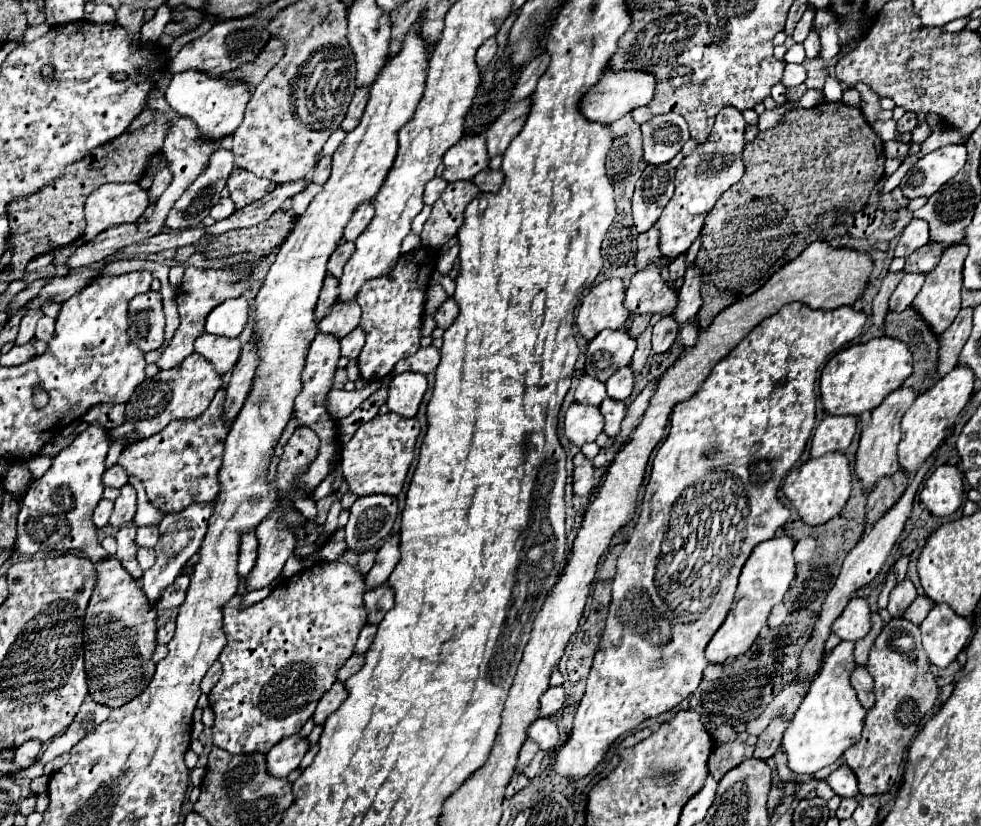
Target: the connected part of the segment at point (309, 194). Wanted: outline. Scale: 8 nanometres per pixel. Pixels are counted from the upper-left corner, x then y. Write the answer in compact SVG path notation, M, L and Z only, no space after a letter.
M307 184L299 194L295 194L293 198L291 198L291 210L293 210L293 214L303 214L305 212L305 208L309 206L309 202L313 200L313 196L317 194L317 192L321 192L321 186L317 186L317 184Z

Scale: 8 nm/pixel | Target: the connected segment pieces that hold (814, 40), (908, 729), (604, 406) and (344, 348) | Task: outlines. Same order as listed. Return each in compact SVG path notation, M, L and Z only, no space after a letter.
M811 32L807 38L805 38L805 42L803 42L803 48L805 48L805 52L807 52L807 56L809 58L815 58L817 54L819 54L819 36L815 34L815 32Z
M919 628L881 630L867 662L867 670L873 676L875 706L867 710L861 740L845 752L845 764L857 774L859 792L863 796L883 794L893 786L899 776L903 756L917 734L921 718L935 704L937 684L927 666L929 662L925 660Z
M605 398L599 408L601 408L601 414L603 414L603 418L605 418L605 428L603 428L603 432L605 432L607 436L615 436L615 434L619 432L619 428L621 428L621 420L623 420L623 416L625 416L625 404L619 402L619 400Z
M355 328L341 340L341 356L347 360L355 360L363 344L365 344L365 332L361 328Z

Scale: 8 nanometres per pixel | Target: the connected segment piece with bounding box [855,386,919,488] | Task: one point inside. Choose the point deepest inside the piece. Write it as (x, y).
(877, 454)

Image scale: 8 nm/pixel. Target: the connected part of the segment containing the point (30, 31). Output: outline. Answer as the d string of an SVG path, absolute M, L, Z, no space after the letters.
M46 22L38 26L28 26L23 37L23 42L30 43L37 38L44 36L50 29L51 26L49 26L49 24L47 24Z

